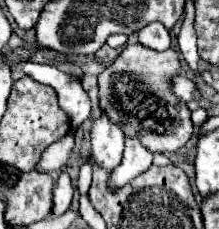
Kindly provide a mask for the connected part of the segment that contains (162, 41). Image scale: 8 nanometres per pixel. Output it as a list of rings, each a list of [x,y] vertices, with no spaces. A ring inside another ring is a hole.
[[[152,22],[152,24],[148,24],[146,28],[142,28],[138,32],[138,42],[146,48],[164,52],[164,50],[170,48],[170,32],[162,24]]]

